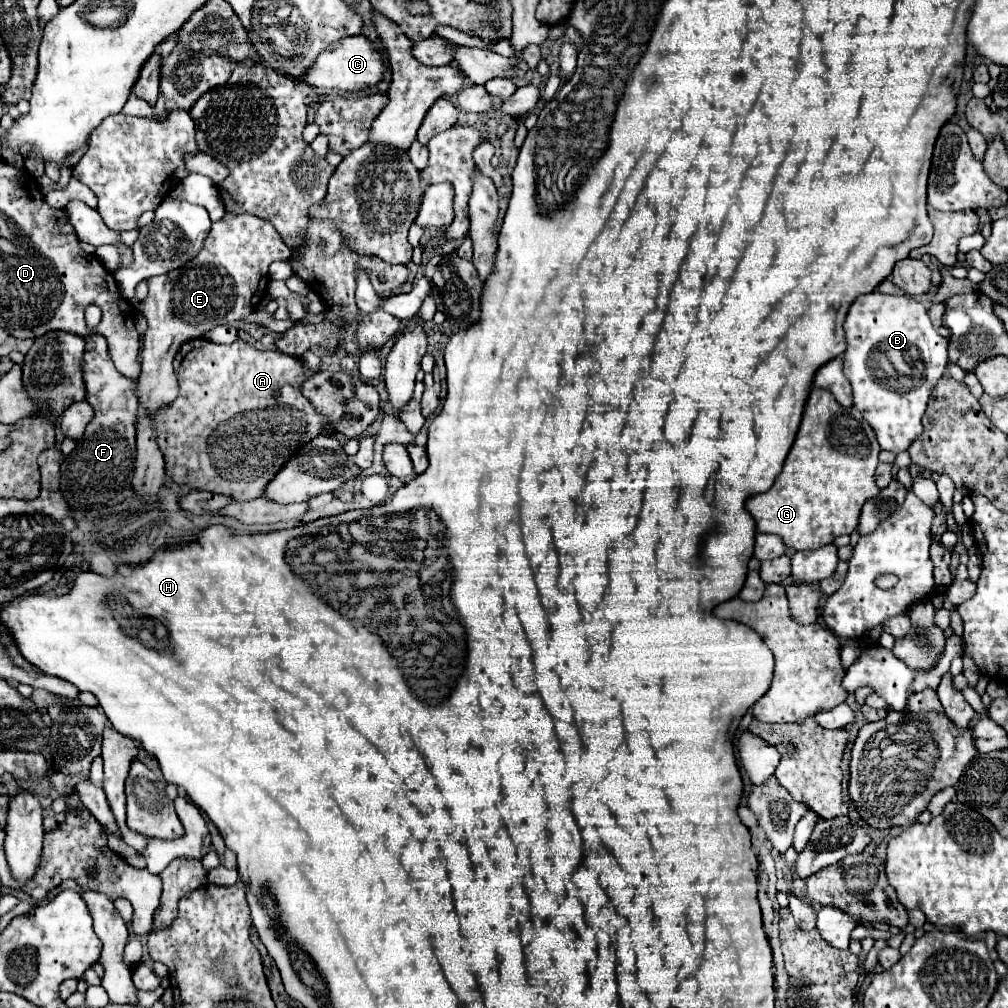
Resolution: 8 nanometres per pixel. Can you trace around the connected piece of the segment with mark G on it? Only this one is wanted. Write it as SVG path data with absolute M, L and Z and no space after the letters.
M813 387L783 471L769 491L747 499L745 507L757 523L757 531L783 537L791 551L819 549L837 535L853 533L863 503L879 493L873 481L879 451L875 433L857 409L843 409L829 391Z

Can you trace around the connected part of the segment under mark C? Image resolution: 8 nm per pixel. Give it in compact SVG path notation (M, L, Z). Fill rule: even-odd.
M345 37L341 41L335 41L327 49L323 49L317 59L303 71L299 81L315 87L315 89L327 89L327 91L355 91L365 89L369 85L379 83L383 77L383 59L373 47L373 43L363 37Z

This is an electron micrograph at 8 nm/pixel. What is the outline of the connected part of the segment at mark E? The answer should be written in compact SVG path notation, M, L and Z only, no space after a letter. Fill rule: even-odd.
M225 213L223 219L215 221L211 225L211 231L203 243L203 249L195 259L191 259L181 269L173 269L165 275L149 277L149 293L139 303L139 313L147 321L147 331L143 335L143 349L141 349L141 375L139 375L139 401L141 407L147 409L151 415L167 403L171 403L177 397L177 381L173 375L173 357L177 355L179 347L195 337L205 335L217 325L235 325L243 317L251 315L259 301L265 297L267 289L267 267L273 261L285 261L291 255L291 249L283 243L279 233L275 233L275 227L269 221L263 221L255 215L233 215Z

